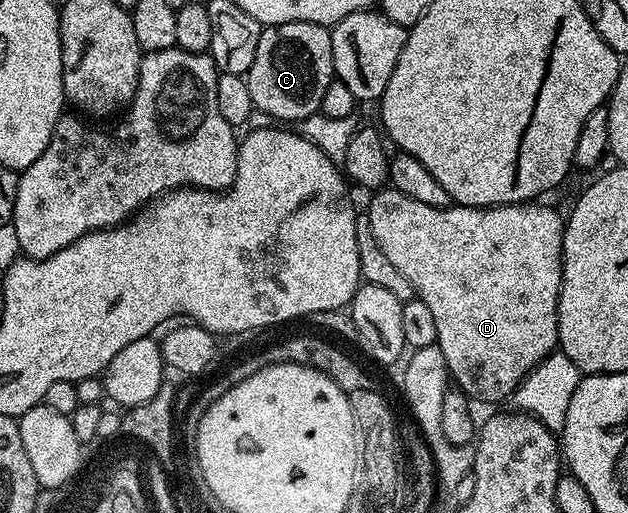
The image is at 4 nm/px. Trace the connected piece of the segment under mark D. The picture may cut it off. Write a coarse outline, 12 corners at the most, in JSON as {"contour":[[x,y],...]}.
{"contour":[[381,188],[374,240],[496,402],[557,349],[565,219]]}

